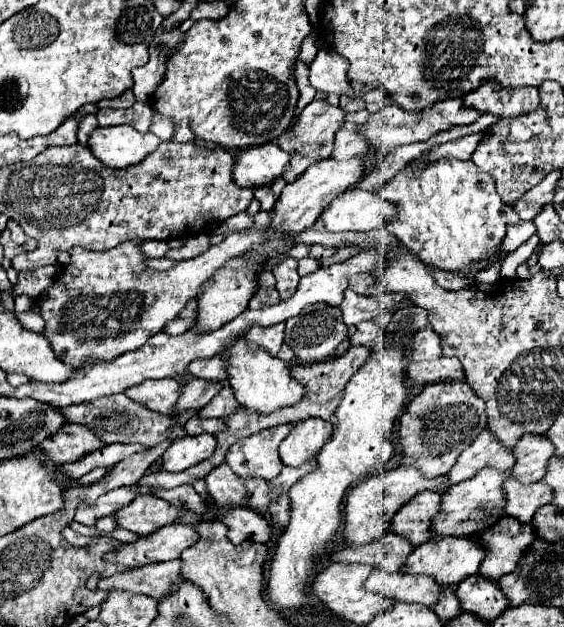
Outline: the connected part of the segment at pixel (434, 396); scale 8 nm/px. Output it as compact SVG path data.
M465 380L429 384L409 402L407 410L399 418L399 442L403 448L401 464L417 468L427 478L443 476L453 468L459 454L485 428L485 402Z

